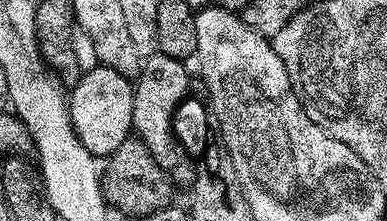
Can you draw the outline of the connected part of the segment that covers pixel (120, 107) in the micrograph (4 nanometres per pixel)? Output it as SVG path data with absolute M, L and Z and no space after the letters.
M96 66L91 71L84 71L68 91L68 104L72 129L88 153L95 157L109 157L113 151L120 149L126 139L131 138L134 126L132 125L132 101L134 100L134 85L129 75L121 75L111 67Z

